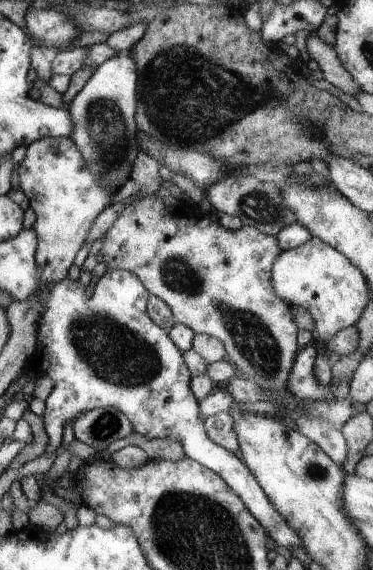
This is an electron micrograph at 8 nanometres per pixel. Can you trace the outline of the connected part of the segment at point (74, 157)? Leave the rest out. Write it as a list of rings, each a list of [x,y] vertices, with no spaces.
[[[44,136],[33,141],[27,146],[26,155],[18,167],[18,172],[22,193],[26,195],[28,205],[35,214],[32,229],[36,230],[38,236],[36,260],[40,276],[46,285],[56,285],[58,281],[62,281],[68,276],[68,270],[74,263],[74,257],[86,243],[86,237],[88,237],[88,231],[90,231],[94,219],[102,213],[105,207],[110,205],[110,196],[115,192],[108,185],[104,185],[104,181],[84,165],[84,159],[82,159],[78,147],[69,137]]]

